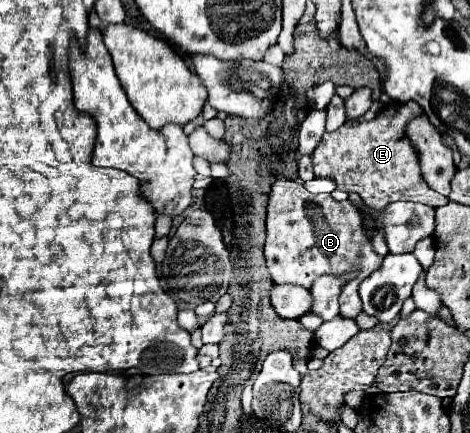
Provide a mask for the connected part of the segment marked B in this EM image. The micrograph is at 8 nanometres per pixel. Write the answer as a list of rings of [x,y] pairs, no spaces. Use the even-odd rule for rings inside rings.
[[[276,181],[272,185],[272,193],[270,193],[266,227],[268,227],[268,237],[266,237],[266,245],[264,245],[264,255],[266,255],[266,265],[270,269],[274,283],[302,285],[302,287],[310,289],[312,283],[322,275],[342,277],[342,275],[348,275],[352,271],[358,271],[358,275],[342,287],[340,315],[354,319],[362,311],[362,301],[358,299],[358,283],[362,283],[364,277],[368,277],[370,273],[374,273],[382,265],[382,257],[372,251],[372,245],[370,245],[366,231],[362,227],[362,213],[354,205],[350,205],[350,201],[338,203],[328,193],[312,195],[296,181]]]

